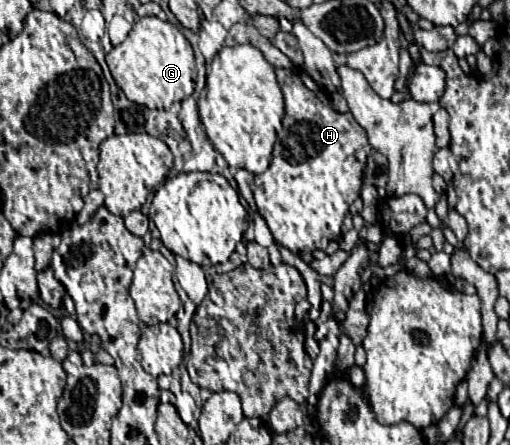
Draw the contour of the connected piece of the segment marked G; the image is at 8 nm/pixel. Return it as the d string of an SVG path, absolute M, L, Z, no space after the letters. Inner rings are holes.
M141 17L127 39L107 53L107 65L127 99L149 109L168 110L173 103L187 99L195 87L195 57L189 41L175 25L157 17Z

